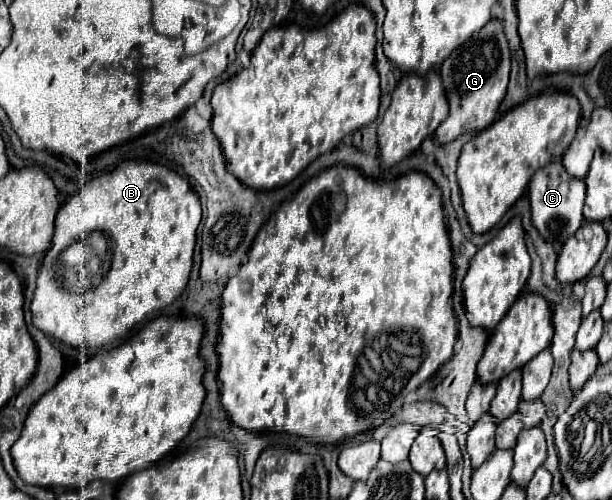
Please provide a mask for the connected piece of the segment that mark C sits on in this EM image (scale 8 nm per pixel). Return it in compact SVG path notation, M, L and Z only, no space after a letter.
M559 160L549 162L547 166L539 168L531 182L529 182L529 202L531 202L531 220L533 226L539 230L545 242L553 244L555 250L561 250L563 242L577 232L583 222L583 198L585 198L585 182L573 178L565 172Z

